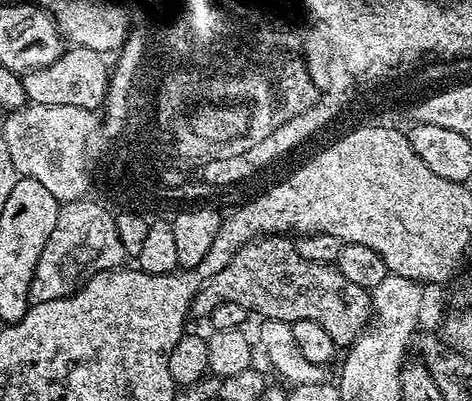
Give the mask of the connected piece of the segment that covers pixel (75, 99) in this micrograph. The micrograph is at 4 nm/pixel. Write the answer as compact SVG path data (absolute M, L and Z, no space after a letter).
M69 46L64 54L48 67L34 69L23 76L28 103L38 105L74 105L75 108L99 112L105 104L110 78L105 52Z

